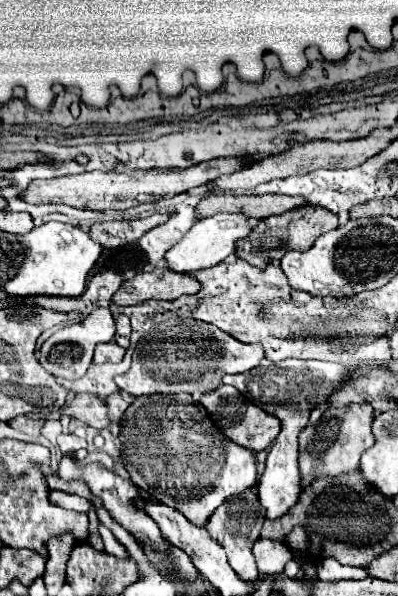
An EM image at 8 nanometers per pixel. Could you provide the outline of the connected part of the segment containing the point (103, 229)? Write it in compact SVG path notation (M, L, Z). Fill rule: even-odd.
M109 221L109 223L95 223L91 227L91 237L103 247L121 247L129 241L135 241L135 231L131 221Z

